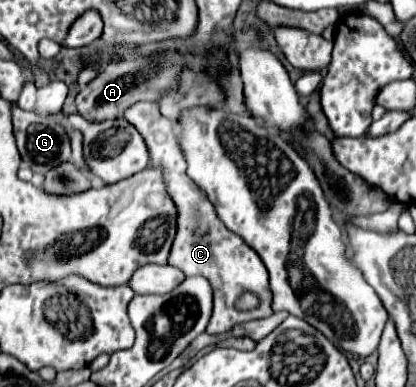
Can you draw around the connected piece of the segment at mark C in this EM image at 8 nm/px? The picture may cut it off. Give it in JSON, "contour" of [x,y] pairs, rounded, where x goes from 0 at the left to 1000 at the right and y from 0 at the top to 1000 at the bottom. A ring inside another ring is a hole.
{"contour":[[[375,261],[322,266],[317,276],[303,282],[298,302],[341,344],[361,385],[361,406],[365,406],[361,426],[389,432],[399,457],[399,483],[409,488],[409,509],[418,509],[418,530],[428,530],[428,602],[423,602],[418,649],[409,649],[404,680],[438,695],[452,716],[490,711],[505,726],[505,736],[514,736],[514,809],[495,855],[538,860],[567,835],[644,819],[654,809],[649,798],[654,747],[649,747],[644,695],[625,669],[625,659],[606,638],[596,638],[582,612],[563,607],[553,592],[534,581],[495,499],[447,452],[447,416],[438,406],[433,375],[418,349],[423,344],[418,318],[385,292],[385,276],[375,271]],[[587,752],[606,752],[620,773],[630,773],[630,804],[567,804],[567,773]]]}

